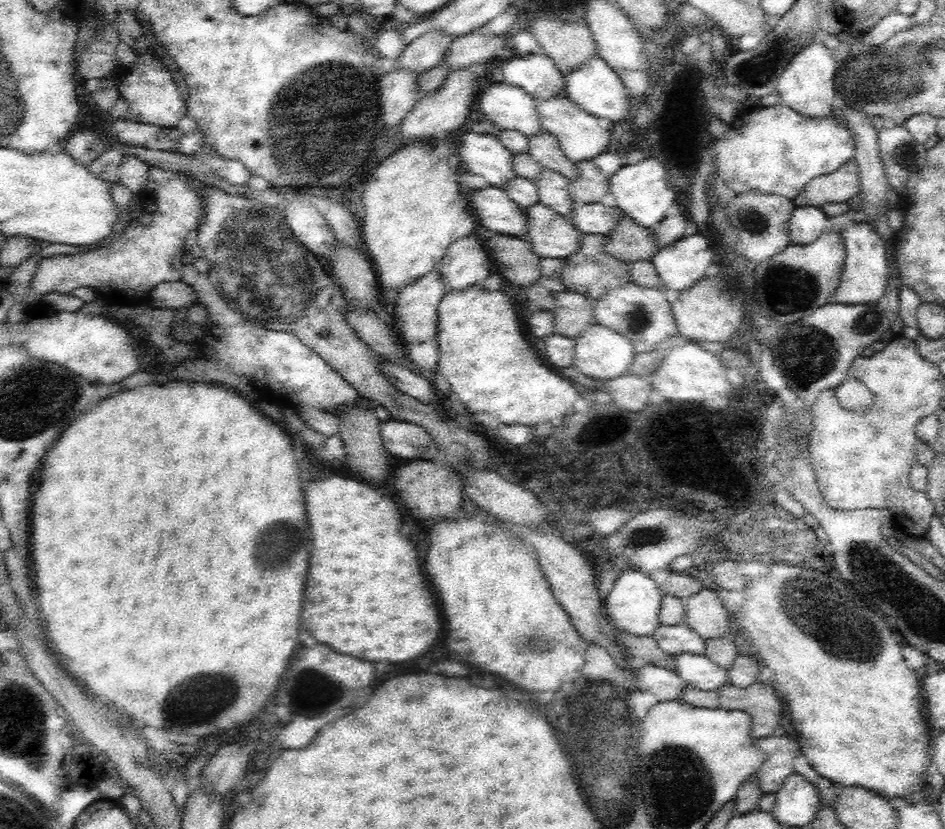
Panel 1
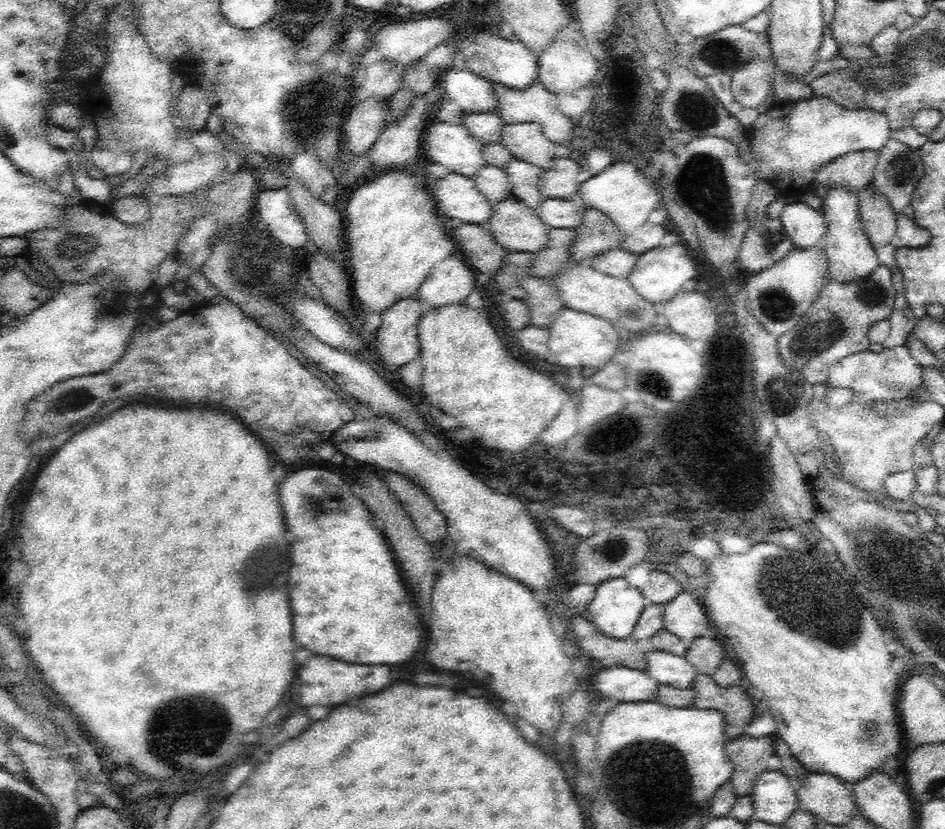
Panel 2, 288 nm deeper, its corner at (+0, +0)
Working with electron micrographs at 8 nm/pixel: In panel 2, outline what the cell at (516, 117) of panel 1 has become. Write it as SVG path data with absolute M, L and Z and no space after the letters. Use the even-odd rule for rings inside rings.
M456 64L454 68L448 68L448 72L444 74L444 78L440 78L440 88L444 90L442 94L442 104L450 102L450 104L458 104L462 108L464 114L480 114L480 112L496 112L498 110L498 98L496 98L496 84L476 76L474 72L464 70L460 64Z

